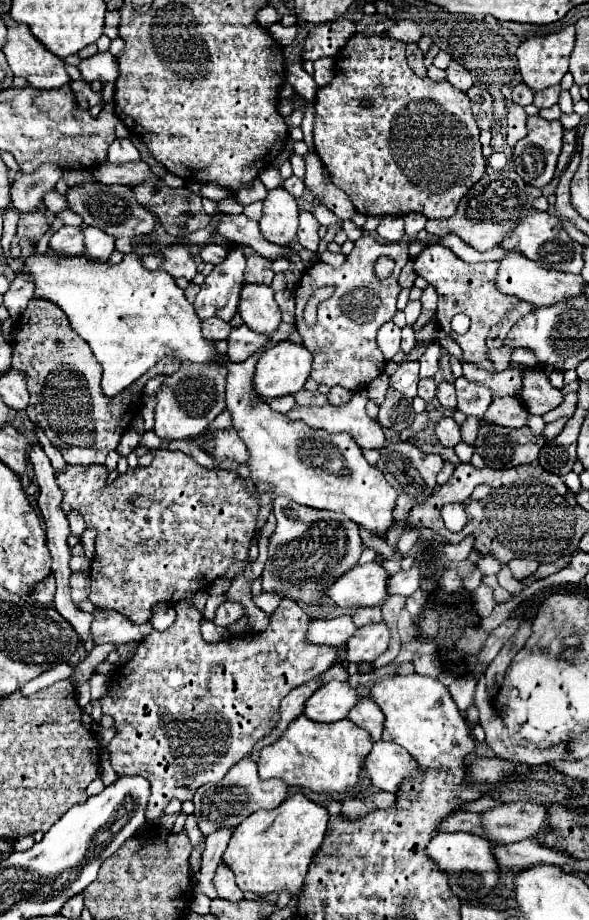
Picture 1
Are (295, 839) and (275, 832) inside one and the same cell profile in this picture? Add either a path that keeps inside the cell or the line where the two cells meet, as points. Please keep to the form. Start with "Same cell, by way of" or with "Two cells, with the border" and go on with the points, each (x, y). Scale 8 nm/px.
Same cell, by way of (291, 834)

